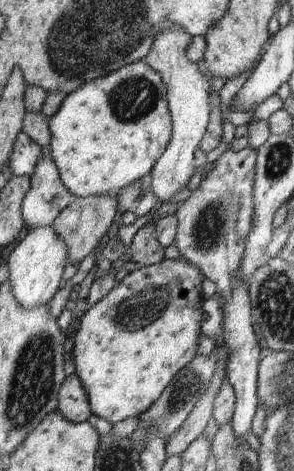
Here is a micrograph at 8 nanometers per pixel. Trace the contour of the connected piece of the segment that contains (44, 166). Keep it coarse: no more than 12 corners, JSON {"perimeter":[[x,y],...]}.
{"perimeter":[[49,151],[36,163],[21,205],[31,228],[52,227],[74,199]]}

